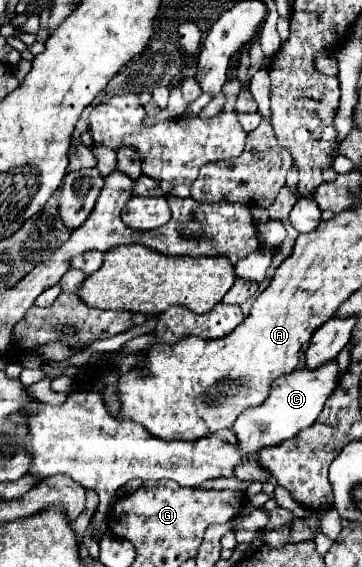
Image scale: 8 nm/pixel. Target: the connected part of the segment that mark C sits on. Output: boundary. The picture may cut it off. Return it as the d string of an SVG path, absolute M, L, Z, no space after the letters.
M329 361L329 363L321 365L319 369L305 367L305 369L293 371L285 377L279 377L271 385L269 397L261 405L245 409L237 417L235 425L231 427L231 431L235 433L235 437L239 441L239 451L243 453L243 459L251 459L261 449L271 447L271 445L279 445L281 441L295 437L301 429L311 427L315 423L315 419L319 417L327 397L333 393L337 377L339 377L337 361Z

